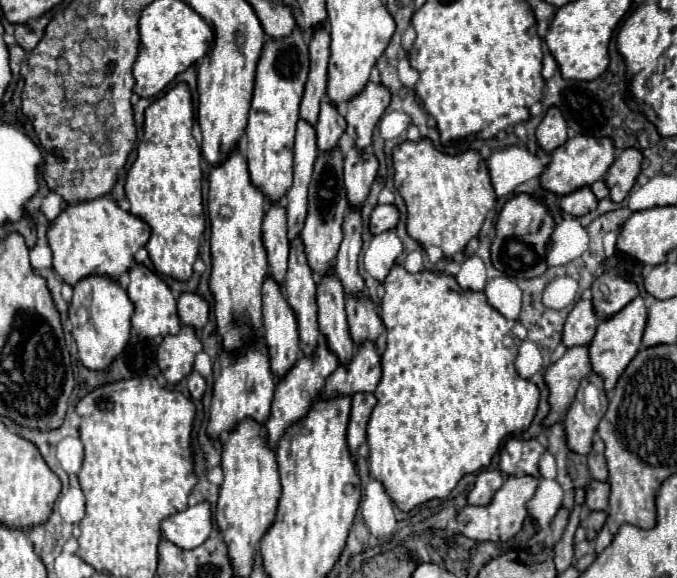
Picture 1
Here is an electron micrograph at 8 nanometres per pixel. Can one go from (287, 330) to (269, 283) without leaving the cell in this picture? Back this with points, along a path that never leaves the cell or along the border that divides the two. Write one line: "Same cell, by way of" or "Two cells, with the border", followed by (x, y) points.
Same cell, by way of (273, 323)

